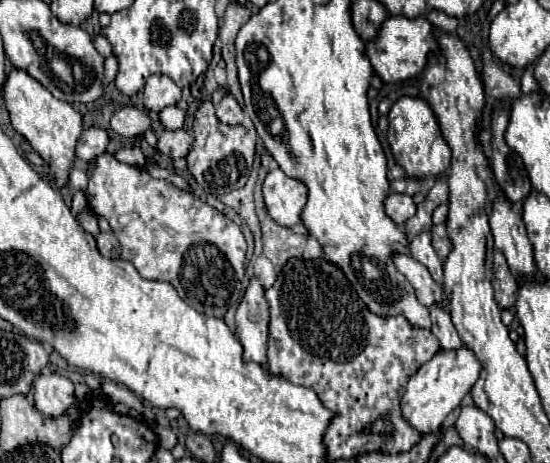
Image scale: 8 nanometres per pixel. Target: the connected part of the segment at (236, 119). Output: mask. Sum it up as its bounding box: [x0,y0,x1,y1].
[216,93,242,125]

